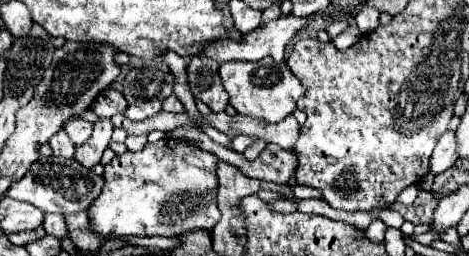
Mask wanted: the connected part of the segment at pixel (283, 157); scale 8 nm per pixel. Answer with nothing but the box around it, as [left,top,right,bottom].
[167,130,297,184]

